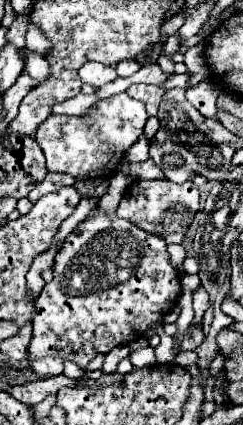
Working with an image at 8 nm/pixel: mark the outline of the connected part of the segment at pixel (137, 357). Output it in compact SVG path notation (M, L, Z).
M150 346L131 352L129 358L135 367L148 367L157 363L154 349Z

